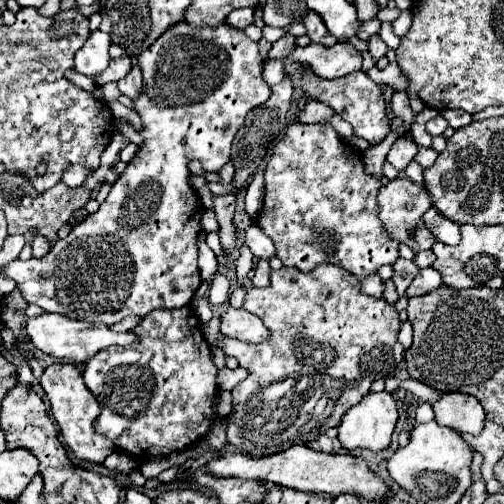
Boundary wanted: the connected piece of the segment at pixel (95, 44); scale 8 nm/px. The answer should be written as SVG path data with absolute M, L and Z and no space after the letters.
M91 32L89 40L75 54L75 70L95 82L95 78L109 66L109 44L111 38L105 32Z

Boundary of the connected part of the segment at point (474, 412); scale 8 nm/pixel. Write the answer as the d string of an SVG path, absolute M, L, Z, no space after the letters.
M447 392L435 404L435 420L437 424L455 428L457 432L479 434L485 422L485 410L475 396L467 396L461 392Z

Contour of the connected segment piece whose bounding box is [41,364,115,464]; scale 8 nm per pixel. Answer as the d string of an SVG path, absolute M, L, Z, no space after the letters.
M51 364L45 368L45 374L41 376L41 386L51 402L53 418L59 424L59 430L65 442L69 444L69 448L73 450L73 454L81 460L101 464L115 450L115 444L93 430L93 420L99 416L101 408L97 398L91 394L91 390L87 390L81 370L73 364Z

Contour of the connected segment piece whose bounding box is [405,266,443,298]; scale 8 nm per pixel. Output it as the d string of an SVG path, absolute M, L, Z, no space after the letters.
M429 266L429 268L419 270L419 274L413 278L413 282L411 282L411 286L407 288L405 294L407 294L409 298L411 298L411 296L419 296L419 294L427 294L427 292L439 288L441 284L443 284L441 274L439 274L433 266Z

